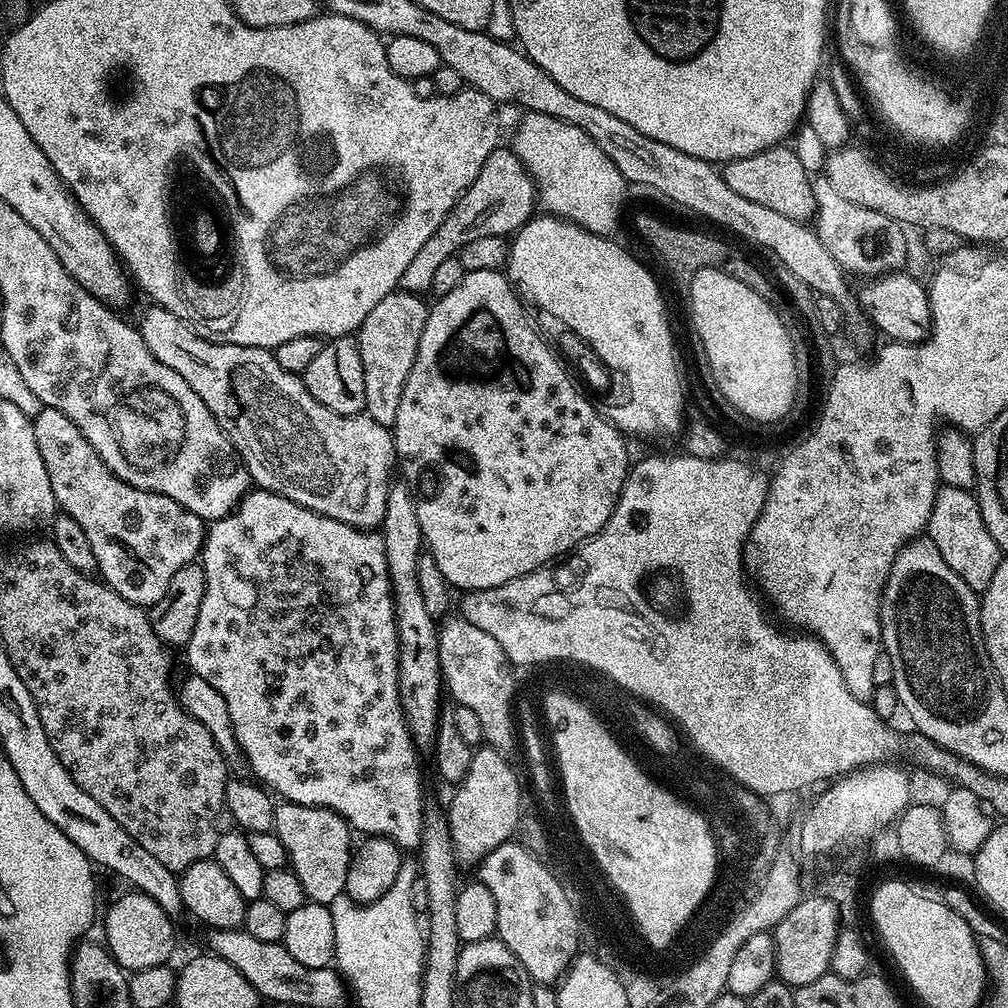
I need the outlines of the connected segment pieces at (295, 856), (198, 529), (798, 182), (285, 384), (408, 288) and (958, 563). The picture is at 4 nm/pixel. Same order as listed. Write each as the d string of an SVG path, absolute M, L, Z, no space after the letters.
M284 802L276 809L274 831L282 846L286 846L292 872L298 882L302 882L302 890L306 890L311 903L331 906L334 898L344 895L346 870L352 861L354 839L348 824L339 814L329 808Z
M43 407L33 419L32 425L46 474L50 474L50 486L54 490L59 511L74 518L74 522L82 526L86 538L90 538L90 547L94 549L94 558L98 558L98 572L103 583L132 604L156 604L158 598L166 594L166 586L170 586L174 570L182 570L182 566L193 563L199 557L200 549L204 546L205 521L198 514L174 502L174 498L166 498L157 492L147 492L122 482L122 478L118 478L108 469L106 462L98 458L94 446L86 442L82 430L78 430L78 426L74 426L74 422L70 422L62 410Z
M791 147L767 148L746 158L729 160L723 165L722 175L726 186L730 186L734 194L742 194L742 198L750 198L750 202L758 202L758 206L770 206L770 210L778 210L778 214L786 214L786 218L794 218L801 222L813 219L816 211L816 195L812 189L813 177L804 169L802 162L798 162L798 154Z
M149 307L138 322L142 342L146 342L150 354L154 354L162 366L170 366L174 374L182 374L186 386L206 402L206 410L214 414L218 426L236 448L249 481L257 489L289 498L323 517L346 522L364 531L377 529L383 523L392 485L391 478L388 478L392 464L394 468L396 462L395 439L388 428L365 412L340 415L323 406L310 394L301 375L278 366L275 351L221 342L204 334L195 336L189 323L178 318L177 314L165 308Z
M497 146L490 158L486 158L482 170L478 170L478 178L474 178L450 214L446 214L442 226L438 226L438 230L424 240L422 250L414 254L410 266L406 266L406 274L402 274L400 288L406 292L427 293L434 282L434 269L446 262L446 258L457 255L460 248L466 246L466 242L474 242L474 238L511 237L527 220L532 219L537 204L532 175L522 166L511 147Z
M941 487L934 498L934 510L930 510L926 535L938 546L938 554L946 558L946 566L950 566L972 592L983 594L988 589L1002 553L998 542L990 538L990 530L986 530L986 522L982 522L980 503L969 489Z

